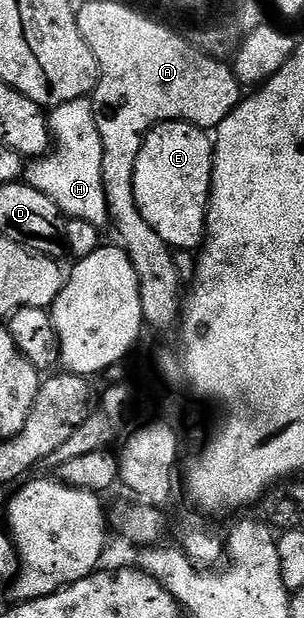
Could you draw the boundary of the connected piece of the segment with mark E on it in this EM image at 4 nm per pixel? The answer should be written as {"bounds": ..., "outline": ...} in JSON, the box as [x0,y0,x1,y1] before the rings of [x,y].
{"bounds":[134,121,213,250],"outline":[[[165,121],[144,137],[134,167],[134,195],[142,219],[173,250],[199,250],[208,227],[208,199],[212,196],[213,138],[197,125]]]}

